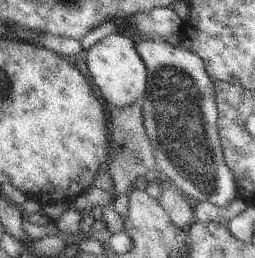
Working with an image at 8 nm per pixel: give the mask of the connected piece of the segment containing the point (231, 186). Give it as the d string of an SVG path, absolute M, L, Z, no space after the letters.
M145 38L135 46L147 67L143 120L157 161L155 171L166 176L194 204L208 201L220 207L229 205L235 197L238 197L237 183L223 158L223 147L217 126L219 115L214 89L215 80L208 75L203 59L181 46L173 46L165 41L156 42Z

